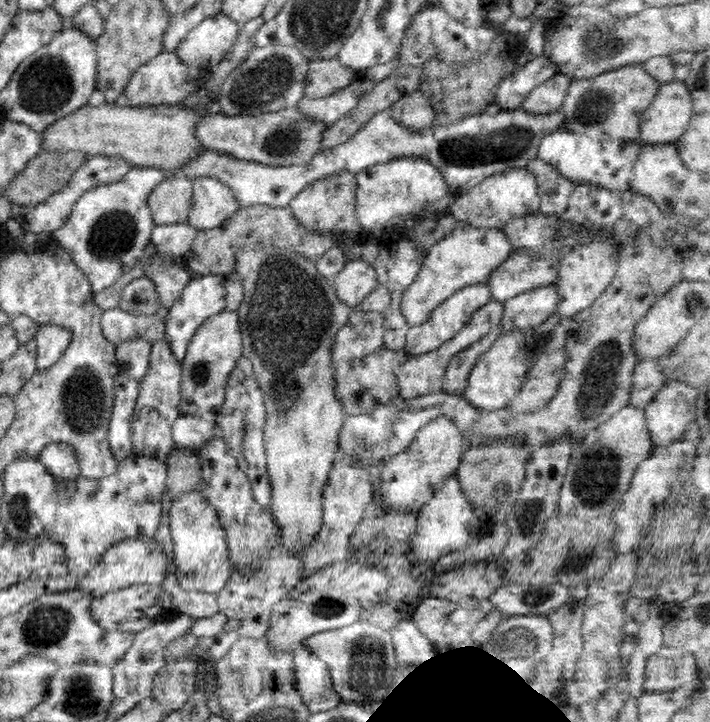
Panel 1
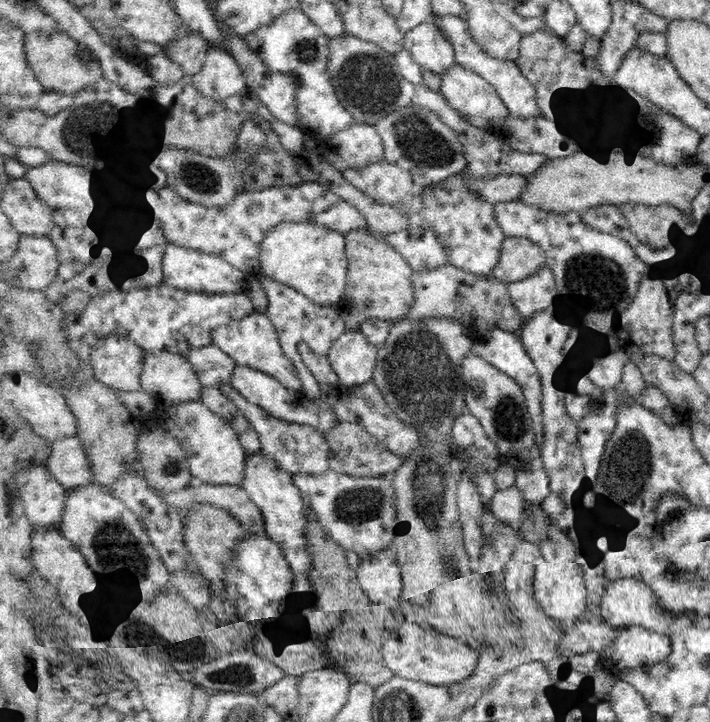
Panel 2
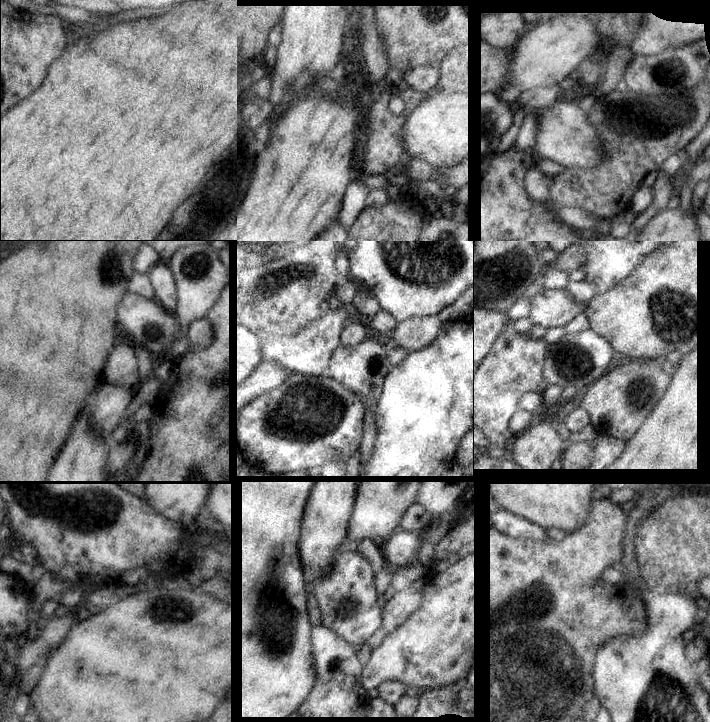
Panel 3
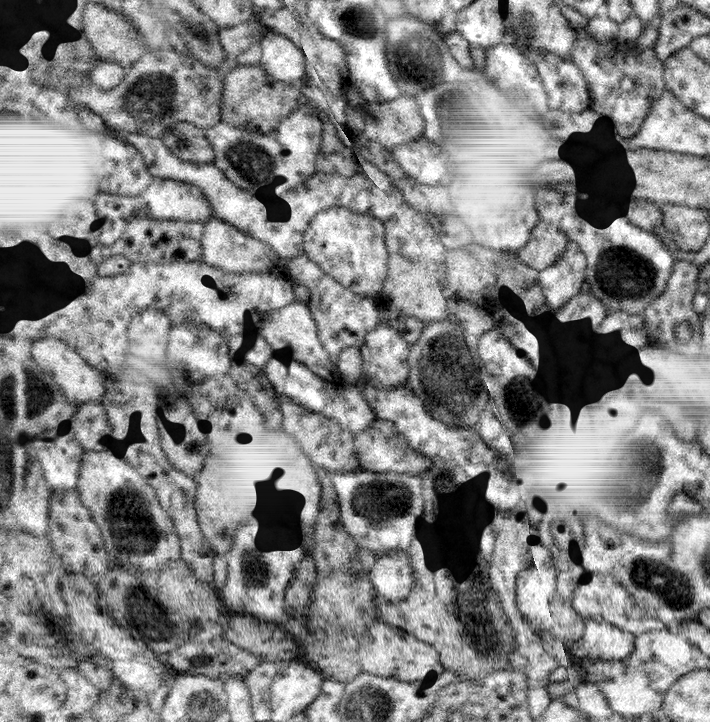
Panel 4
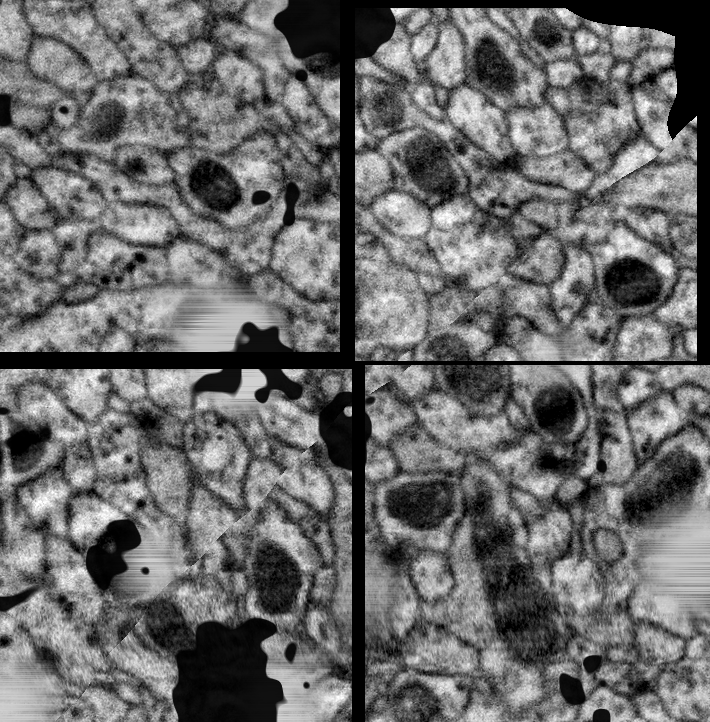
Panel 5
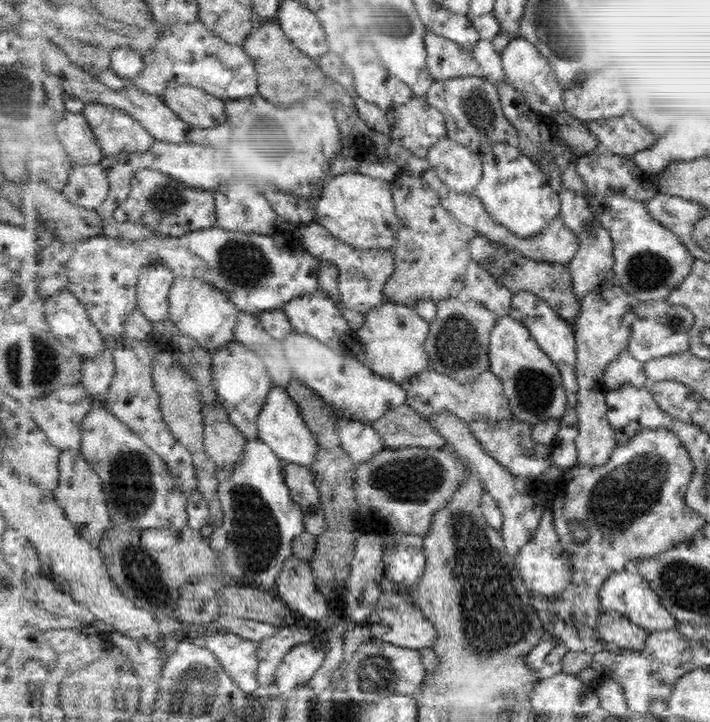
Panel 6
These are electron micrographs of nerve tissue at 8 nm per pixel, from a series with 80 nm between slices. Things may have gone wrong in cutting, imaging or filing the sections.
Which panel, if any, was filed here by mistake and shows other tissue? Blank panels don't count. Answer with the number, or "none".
3

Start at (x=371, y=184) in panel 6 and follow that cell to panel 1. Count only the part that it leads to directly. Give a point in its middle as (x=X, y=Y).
(x=396, y=194)

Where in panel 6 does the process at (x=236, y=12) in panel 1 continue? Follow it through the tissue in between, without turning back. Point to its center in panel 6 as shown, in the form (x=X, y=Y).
(x=512, y=0)

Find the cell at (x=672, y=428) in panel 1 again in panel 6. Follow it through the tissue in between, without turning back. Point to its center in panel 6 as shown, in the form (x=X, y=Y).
(x=61, y=415)

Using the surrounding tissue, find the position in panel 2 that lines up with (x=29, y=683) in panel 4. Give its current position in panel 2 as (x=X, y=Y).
(x=60, y=716)

